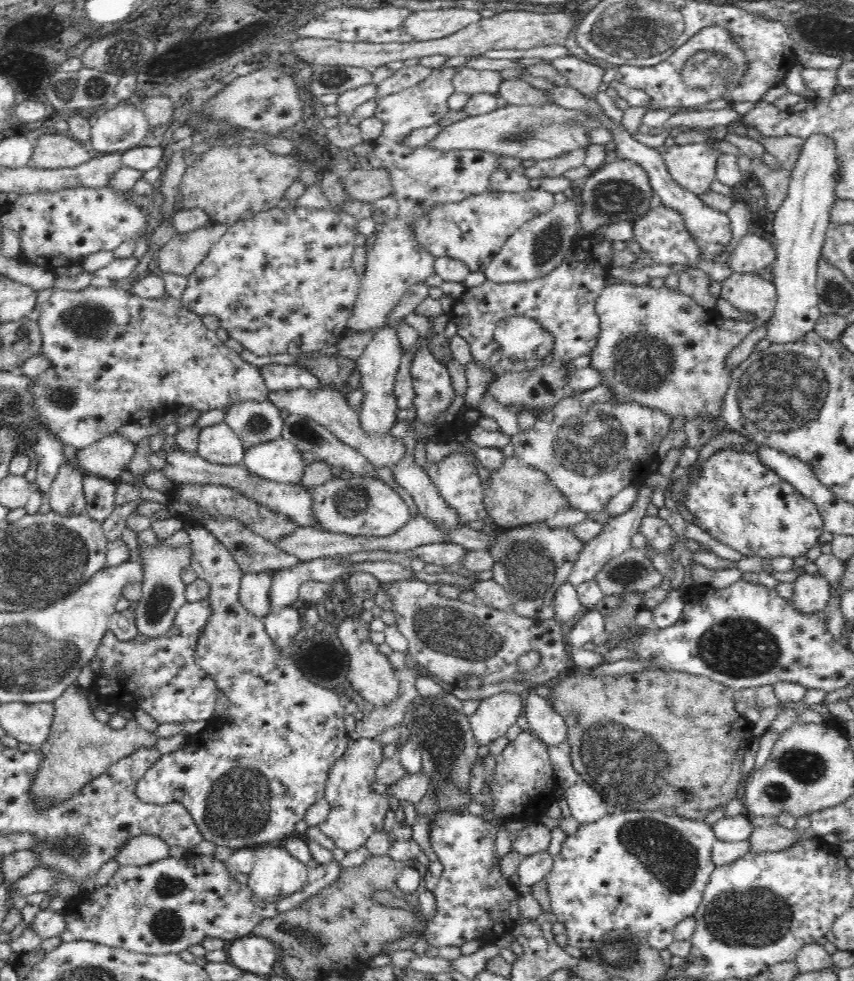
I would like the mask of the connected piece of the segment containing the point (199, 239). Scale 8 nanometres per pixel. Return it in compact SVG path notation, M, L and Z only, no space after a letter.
M210 221L206 226L177 234L159 250L156 260L162 273L190 276L206 259L212 246L228 232L228 224Z

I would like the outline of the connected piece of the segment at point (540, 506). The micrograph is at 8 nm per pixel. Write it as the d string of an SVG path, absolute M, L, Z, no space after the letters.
M508 457L497 471L489 472L490 484L483 486L484 508L494 523L500 527L520 527L529 523L541 523L554 517L559 510L571 508L566 495L562 494L549 476L530 465Z

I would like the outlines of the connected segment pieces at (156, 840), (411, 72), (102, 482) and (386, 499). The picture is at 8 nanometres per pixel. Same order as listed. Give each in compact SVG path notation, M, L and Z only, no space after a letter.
M142 834L128 840L117 857L120 866L142 867L170 857L170 846L160 836Z
M416 64L414 66L402 67L393 72L390 78L377 83L377 91L374 100L382 100L384 96L412 88L426 80L433 68Z
M85 475L83 491L85 492L86 514L93 520L103 523L112 514L115 507L115 490L118 481Z
M354 475L352 478L332 477L320 486L307 489L312 497L312 510L318 528L331 533L342 533L352 536L385 537L398 532L411 520L410 508L404 503L402 496L380 478L364 478Z

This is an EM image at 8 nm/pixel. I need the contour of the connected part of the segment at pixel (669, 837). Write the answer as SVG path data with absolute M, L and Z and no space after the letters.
M617 811L607 814L604 818L596 822L581 824L576 832L567 835L559 851L554 858L552 871L546 876L545 881L551 898L551 912L556 915L557 921L566 927L568 944L577 946L580 949L592 948L607 932L610 931L630 931L640 938L648 940L650 946L659 951L664 950L674 942L674 928L682 920L694 917L696 910L704 898L706 884L712 876L712 872L717 868L712 861L712 850L717 841L716 835L710 825L704 820L692 820L683 816L670 816L660 811Z

